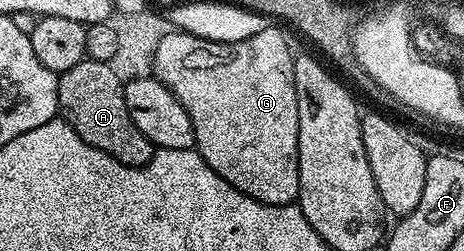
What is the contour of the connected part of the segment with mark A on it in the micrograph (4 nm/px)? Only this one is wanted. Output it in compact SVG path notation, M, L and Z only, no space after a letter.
M85 57L75 68L67 68L57 75L57 108L60 117L87 144L107 152L115 160L128 166L146 166L152 160L155 147L127 112L125 82L108 62Z

